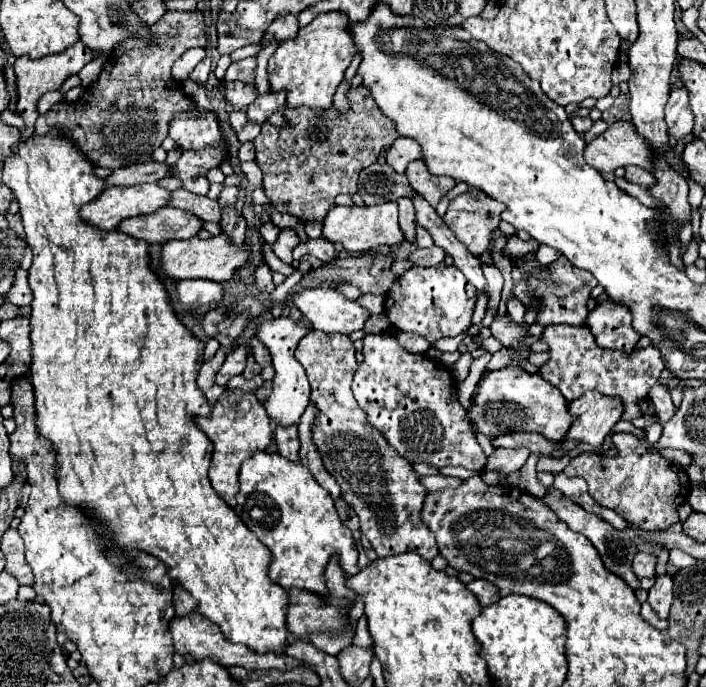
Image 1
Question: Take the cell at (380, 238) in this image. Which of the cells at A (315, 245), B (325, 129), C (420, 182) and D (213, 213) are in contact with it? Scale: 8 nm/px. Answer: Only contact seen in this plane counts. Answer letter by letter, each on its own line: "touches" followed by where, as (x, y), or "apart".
A: touches (327, 240)
B: touches (327, 212)
C: apart
D: apart

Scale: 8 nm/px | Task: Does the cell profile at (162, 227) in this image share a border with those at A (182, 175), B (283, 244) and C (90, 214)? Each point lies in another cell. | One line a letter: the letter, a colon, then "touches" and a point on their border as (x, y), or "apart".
A: apart
B: apart
C: touches (140, 214)

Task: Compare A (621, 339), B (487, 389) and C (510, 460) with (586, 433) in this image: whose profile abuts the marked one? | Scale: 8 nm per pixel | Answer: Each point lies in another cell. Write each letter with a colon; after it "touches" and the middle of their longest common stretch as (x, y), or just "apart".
A: apart
B: touches (571, 421)
C: apart

